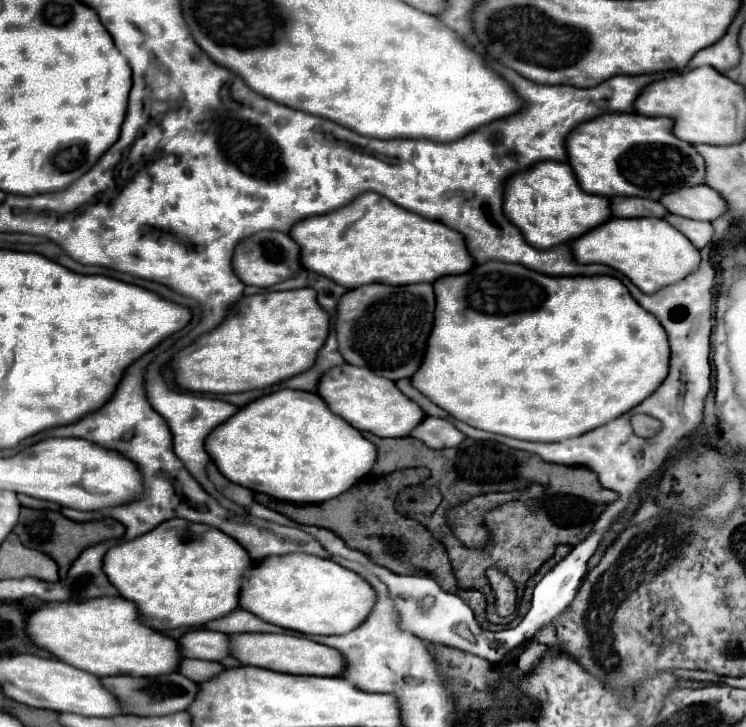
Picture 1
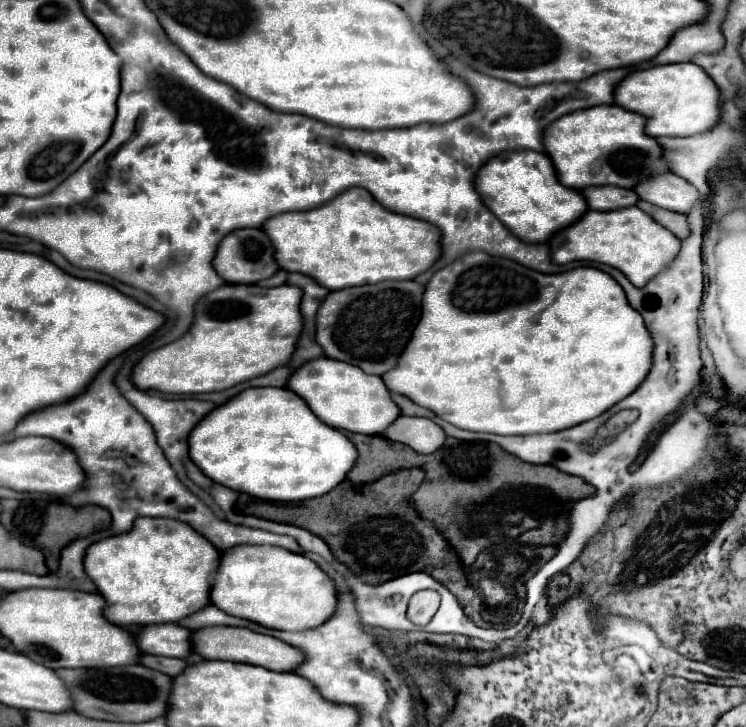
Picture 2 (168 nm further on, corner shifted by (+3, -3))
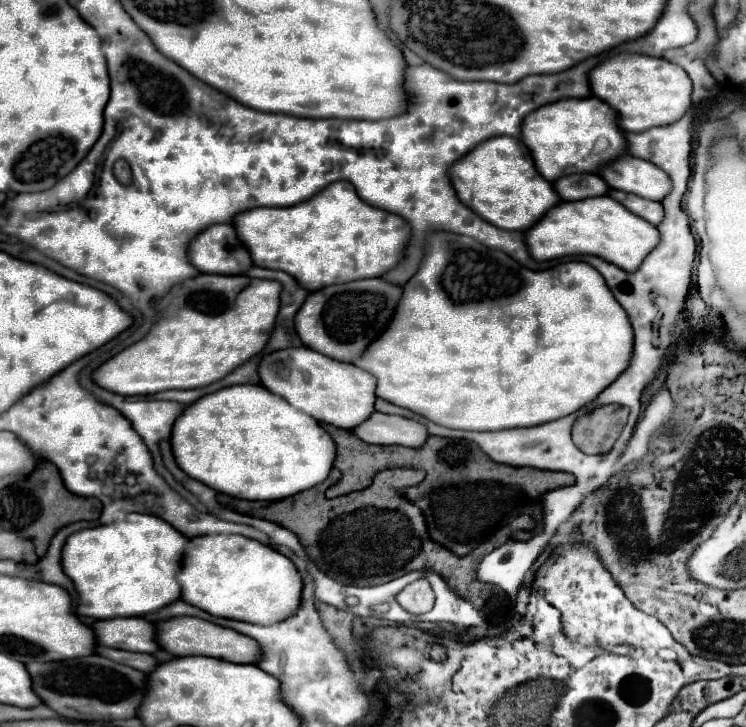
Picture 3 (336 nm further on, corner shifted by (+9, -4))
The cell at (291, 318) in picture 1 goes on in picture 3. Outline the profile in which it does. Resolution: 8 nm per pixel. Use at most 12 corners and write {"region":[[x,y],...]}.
{"region":[[199,274],[95,382],[193,390],[269,342],[279,282]]}

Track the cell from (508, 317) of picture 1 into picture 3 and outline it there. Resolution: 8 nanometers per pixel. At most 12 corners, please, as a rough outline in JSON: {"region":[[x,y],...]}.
{"region":[[433,232],[355,364],[457,430],[593,402],[633,328],[585,262]]}

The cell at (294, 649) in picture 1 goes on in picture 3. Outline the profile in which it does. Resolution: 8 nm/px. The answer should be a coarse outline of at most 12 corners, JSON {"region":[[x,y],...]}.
{"region":[[201,618],[157,622],[173,656],[257,664],[253,638]]}

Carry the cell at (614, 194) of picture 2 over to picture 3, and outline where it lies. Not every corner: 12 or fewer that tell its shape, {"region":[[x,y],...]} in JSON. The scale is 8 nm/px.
{"region":[[597,174],[565,176],[553,182],[563,200],[607,196]]}

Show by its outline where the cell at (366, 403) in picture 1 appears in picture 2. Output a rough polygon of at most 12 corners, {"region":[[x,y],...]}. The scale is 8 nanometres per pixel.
{"region":[[319,357],[287,389],[335,429],[381,435],[399,417],[377,375]]}

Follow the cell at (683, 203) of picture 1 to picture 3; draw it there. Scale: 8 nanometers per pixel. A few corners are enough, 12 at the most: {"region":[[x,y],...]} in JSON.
{"region":[[633,156],[599,174],[611,188],[653,202],[673,188],[661,168]]}

